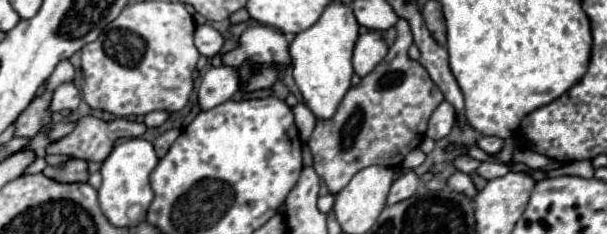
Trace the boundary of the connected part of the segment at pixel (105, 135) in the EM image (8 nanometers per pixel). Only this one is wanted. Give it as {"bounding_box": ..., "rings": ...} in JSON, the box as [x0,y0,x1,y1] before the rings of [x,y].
{"bounding_box":[48,115,148,161],"rings":[[[88,115],[76,123],[76,127],[70,135],[52,143],[48,147],[48,153],[74,155],[74,157],[86,159],[86,161],[104,161],[106,155],[110,155],[116,139],[142,137],[146,133],[146,129],[148,127],[138,121],[114,119],[112,123],[106,123],[102,119]]]}

